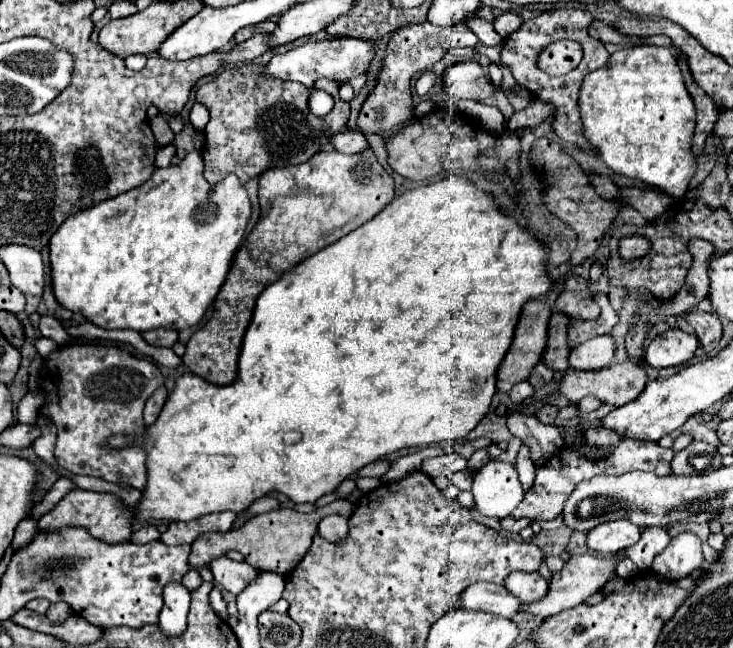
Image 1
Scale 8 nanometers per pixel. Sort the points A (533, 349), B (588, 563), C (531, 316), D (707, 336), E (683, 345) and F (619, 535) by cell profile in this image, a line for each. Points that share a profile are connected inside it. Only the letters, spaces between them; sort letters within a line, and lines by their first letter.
A C
B
D
E
F

